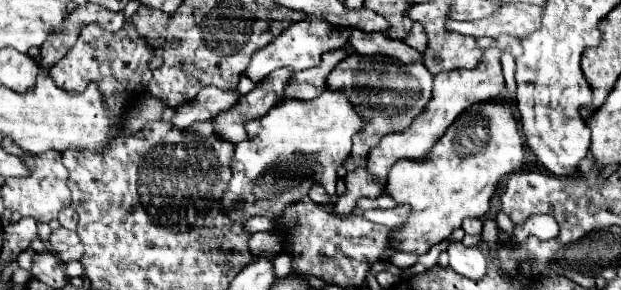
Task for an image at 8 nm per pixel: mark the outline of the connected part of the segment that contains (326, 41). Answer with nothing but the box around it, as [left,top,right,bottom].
[246,17,348,83]

